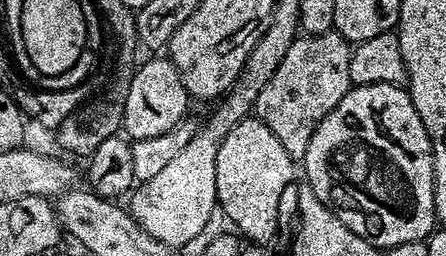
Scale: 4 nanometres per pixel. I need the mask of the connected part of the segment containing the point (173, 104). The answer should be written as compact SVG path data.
M167 58L148 60L137 67L130 82L130 94L126 94L124 103L123 131L132 140L154 138L174 130L180 120L189 115L190 97L178 70Z

